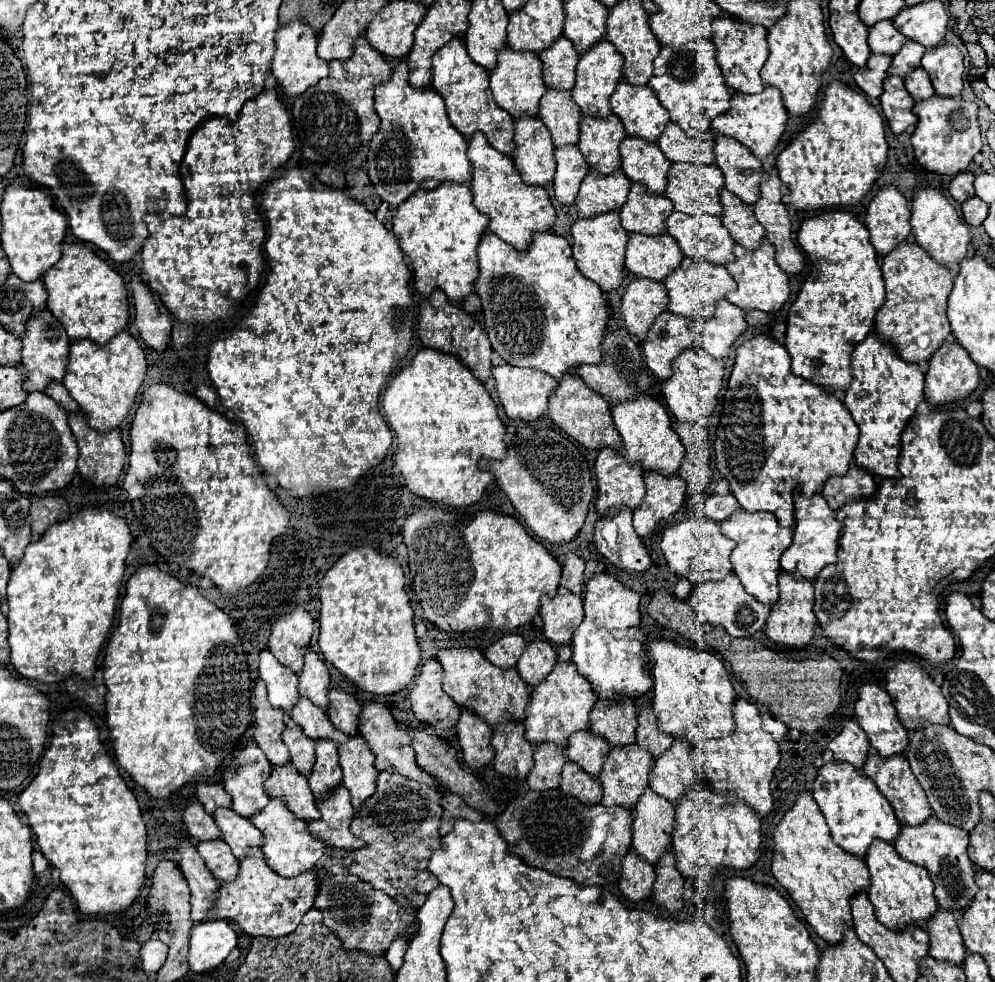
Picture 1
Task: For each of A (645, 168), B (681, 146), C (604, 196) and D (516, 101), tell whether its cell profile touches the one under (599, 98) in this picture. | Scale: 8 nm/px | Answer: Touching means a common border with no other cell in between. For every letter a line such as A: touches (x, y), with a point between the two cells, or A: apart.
A: apart
B: apart
C: apart
D: apart

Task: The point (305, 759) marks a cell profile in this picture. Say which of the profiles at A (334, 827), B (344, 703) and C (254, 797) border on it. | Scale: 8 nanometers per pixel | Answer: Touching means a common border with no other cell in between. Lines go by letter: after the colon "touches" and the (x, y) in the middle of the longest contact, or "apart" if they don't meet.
A: apart
B: apart
C: apart

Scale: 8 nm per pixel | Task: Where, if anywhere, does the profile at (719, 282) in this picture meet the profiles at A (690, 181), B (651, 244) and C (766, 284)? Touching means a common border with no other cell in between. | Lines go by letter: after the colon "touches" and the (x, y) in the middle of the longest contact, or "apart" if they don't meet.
A: apart
B: touches (674, 268)
C: touches (732, 279)

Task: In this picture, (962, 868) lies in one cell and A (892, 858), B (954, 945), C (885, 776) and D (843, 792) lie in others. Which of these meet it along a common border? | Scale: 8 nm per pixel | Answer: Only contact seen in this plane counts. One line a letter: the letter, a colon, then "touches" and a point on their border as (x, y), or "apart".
A: touches (919, 866)
B: touches (948, 908)
C: touches (917, 824)
D: touches (897, 834)

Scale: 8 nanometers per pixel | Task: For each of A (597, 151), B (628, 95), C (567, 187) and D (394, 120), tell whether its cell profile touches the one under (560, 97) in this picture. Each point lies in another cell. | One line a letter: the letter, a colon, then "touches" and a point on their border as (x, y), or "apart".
A: touches (578, 129)
B: apart
C: touches (566, 144)
D: apart

